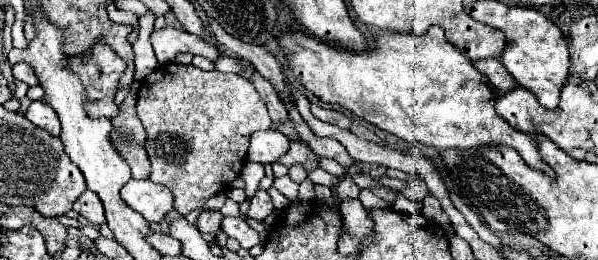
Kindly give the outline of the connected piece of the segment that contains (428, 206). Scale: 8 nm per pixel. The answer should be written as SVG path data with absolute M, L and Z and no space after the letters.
M427 194L425 200L423 200L423 214L431 220L435 220L441 228L445 228L447 234L453 234L453 228L451 228L451 220L449 216L443 212L439 200L433 196L433 194Z

